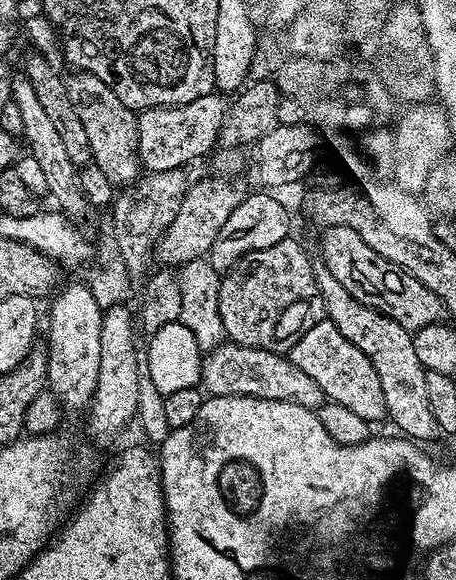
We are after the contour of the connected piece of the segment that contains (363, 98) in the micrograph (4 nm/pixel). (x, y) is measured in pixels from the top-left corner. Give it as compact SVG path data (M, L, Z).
M292 56L285 64L285 68L281 68L281 72L275 75L273 81L279 90L279 120L285 125L307 125L323 132L326 132L325 130L368 132L386 127L396 113L396 103L385 84L375 75L374 69L355 60L322 62L316 58Z

